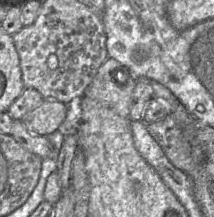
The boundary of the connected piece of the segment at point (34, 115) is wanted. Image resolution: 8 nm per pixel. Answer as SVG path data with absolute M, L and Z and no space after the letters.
M43 97L43 102L25 114L21 121L33 135L47 137L59 129L66 118L67 112L67 104Z

